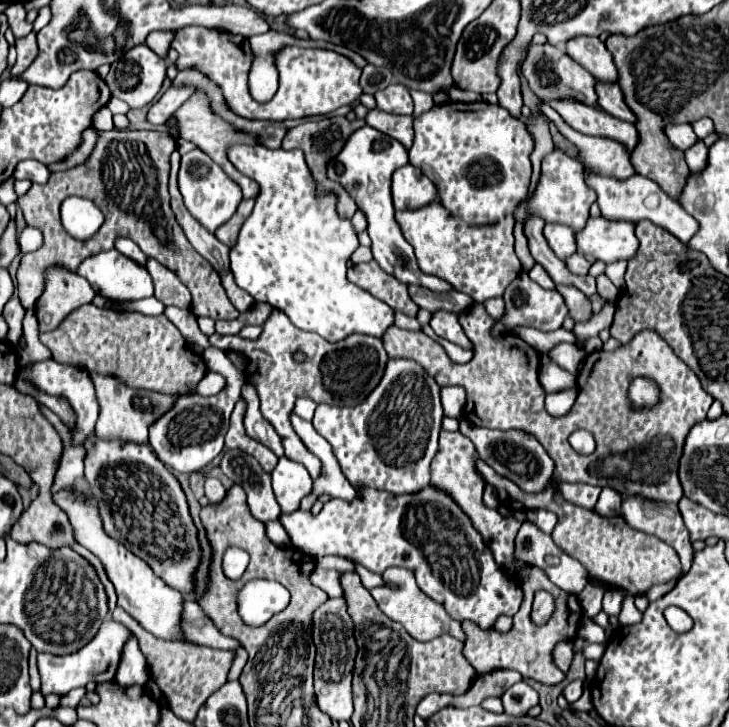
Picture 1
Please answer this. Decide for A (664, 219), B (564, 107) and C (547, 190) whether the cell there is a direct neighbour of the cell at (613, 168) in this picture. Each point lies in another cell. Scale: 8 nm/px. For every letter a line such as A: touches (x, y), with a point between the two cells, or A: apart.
A: touches (608, 175)
B: touches (583, 132)
C: touches (580, 161)

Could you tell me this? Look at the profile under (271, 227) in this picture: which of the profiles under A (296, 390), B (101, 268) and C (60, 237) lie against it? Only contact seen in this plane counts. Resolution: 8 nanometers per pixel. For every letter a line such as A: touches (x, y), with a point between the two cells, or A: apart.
A: touches (319, 334)
B: apart
C: touches (267, 303)

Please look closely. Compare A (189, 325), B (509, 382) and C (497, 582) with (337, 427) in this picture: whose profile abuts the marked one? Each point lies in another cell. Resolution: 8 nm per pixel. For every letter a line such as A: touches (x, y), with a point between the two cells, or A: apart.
A: apart
B: touches (421, 366)
C: touches (390, 491)

